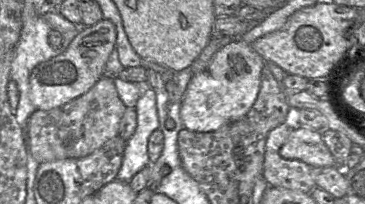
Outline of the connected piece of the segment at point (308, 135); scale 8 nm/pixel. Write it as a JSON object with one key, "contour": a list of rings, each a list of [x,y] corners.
{"contour":[[[301,126],[293,129],[279,154],[287,160],[299,160],[311,167],[336,167],[320,131]]]}

